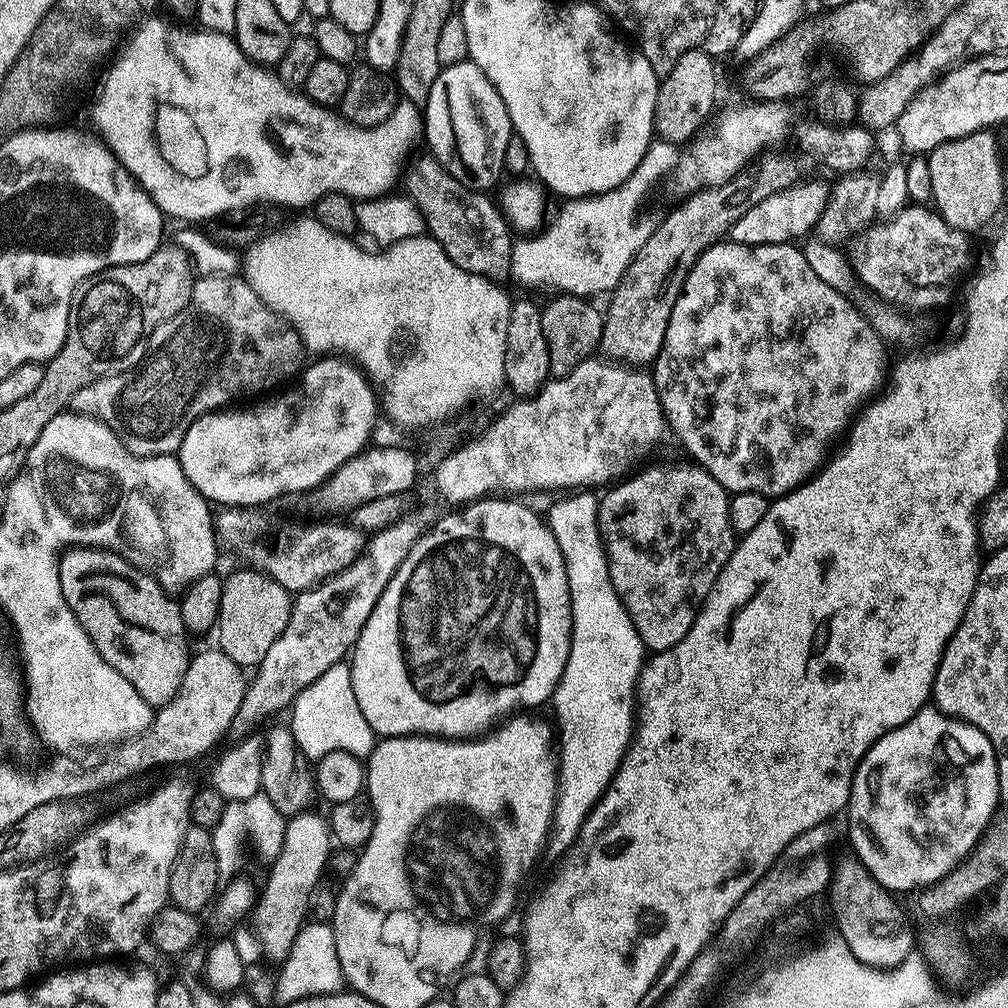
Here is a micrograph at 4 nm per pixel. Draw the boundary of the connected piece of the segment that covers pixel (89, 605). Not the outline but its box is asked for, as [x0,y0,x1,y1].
[60,546,190,709]

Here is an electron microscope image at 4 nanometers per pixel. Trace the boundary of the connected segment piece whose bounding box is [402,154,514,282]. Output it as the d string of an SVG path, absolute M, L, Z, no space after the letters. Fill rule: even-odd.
M423 155L413 162L412 169L405 176L403 173L402 188L404 184L403 191L406 196L421 212L427 235L433 236L438 246L442 246L442 250L446 250L448 257L458 266L462 266L462 270L485 276L487 280L504 282L505 279L507 281L512 275L514 232L508 221L504 219L503 211L498 207L497 201L493 197L491 200L491 195L462 186L462 182L458 182L458 178L451 176L437 160L432 159L431 155Z

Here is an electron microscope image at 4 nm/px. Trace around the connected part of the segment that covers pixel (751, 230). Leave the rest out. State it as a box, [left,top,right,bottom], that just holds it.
[730,180,828,246]

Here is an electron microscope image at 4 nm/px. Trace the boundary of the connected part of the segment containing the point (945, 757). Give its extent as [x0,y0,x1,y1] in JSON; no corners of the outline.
[846,706,1000,894]

